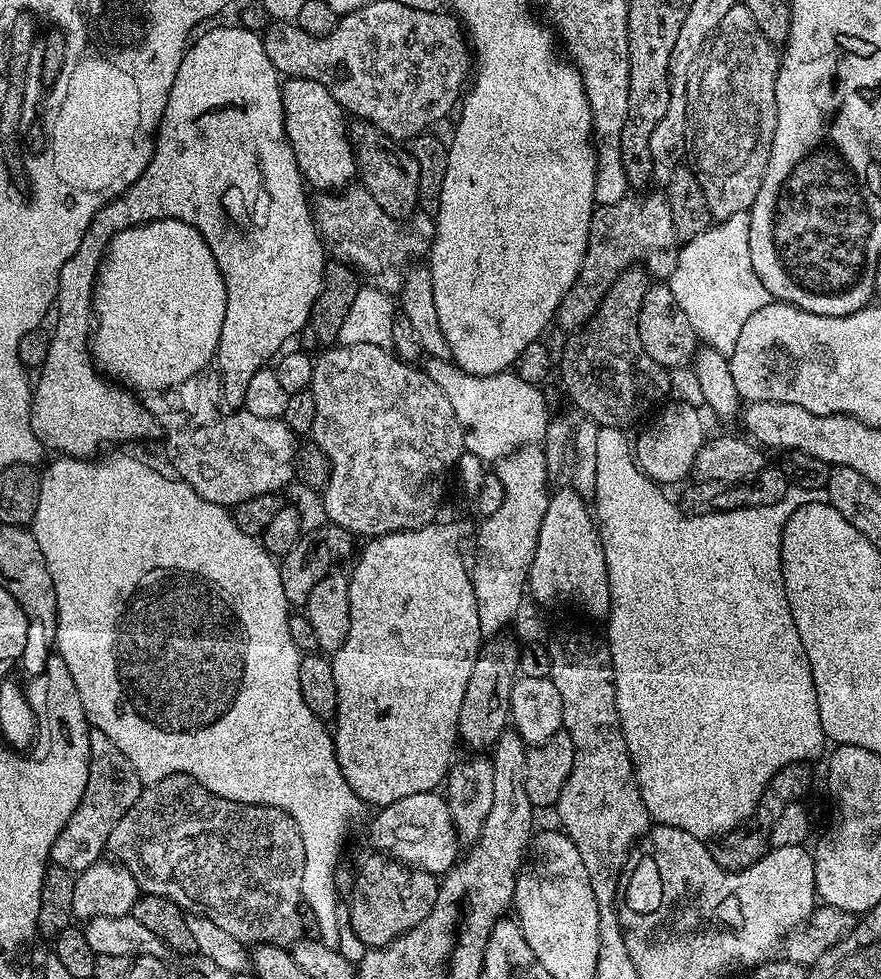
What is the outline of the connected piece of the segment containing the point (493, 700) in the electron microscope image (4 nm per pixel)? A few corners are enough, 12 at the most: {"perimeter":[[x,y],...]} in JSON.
{"perimeter":[[483,641],[458,714],[459,739],[491,749],[510,724],[521,645]]}

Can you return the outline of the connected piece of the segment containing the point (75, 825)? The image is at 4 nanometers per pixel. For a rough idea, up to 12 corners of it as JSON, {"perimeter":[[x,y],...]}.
{"perimeter":[[92,728],[86,790],[52,864],[74,874],[105,855],[138,802],[130,758]]}

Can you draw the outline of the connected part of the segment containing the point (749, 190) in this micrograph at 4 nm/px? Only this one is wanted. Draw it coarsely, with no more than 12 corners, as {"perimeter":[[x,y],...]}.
{"perimeter":[[733,10],[688,78],[709,217],[748,212],[776,129],[777,49]]}

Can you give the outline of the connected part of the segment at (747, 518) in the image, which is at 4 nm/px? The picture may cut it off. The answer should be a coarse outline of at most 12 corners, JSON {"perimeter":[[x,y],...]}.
{"perimeter":[[601,427],[616,709],[656,824],[739,828],[826,737],[782,534]]}

